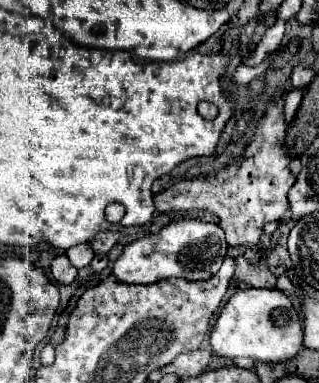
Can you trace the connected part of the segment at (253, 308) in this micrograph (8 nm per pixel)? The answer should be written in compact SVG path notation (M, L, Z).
M277 288L237 290L211 328L211 346L219 356L247 356L261 362L285 362L303 348L301 312Z

